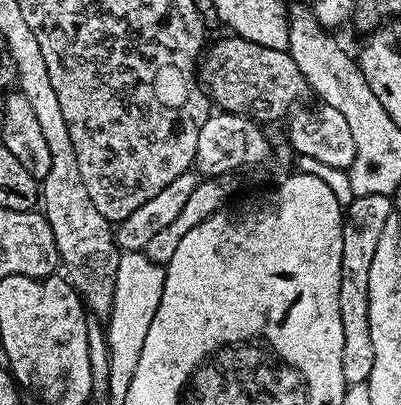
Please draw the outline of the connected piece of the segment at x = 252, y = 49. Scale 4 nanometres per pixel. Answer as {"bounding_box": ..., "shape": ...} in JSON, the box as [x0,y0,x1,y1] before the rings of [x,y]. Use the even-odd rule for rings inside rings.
{"bounding_box":[201,34,309,122],"shape":[[[227,34],[224,40],[219,40],[212,48],[210,45],[206,49],[201,60],[201,83],[203,91],[216,109],[238,116],[248,116],[256,122],[279,119],[282,121],[296,105],[306,101],[303,99],[309,96],[305,78],[301,70],[297,70],[297,62],[293,62],[293,58],[286,51],[269,50],[269,46],[257,46],[257,42],[249,42],[234,34]]]}

